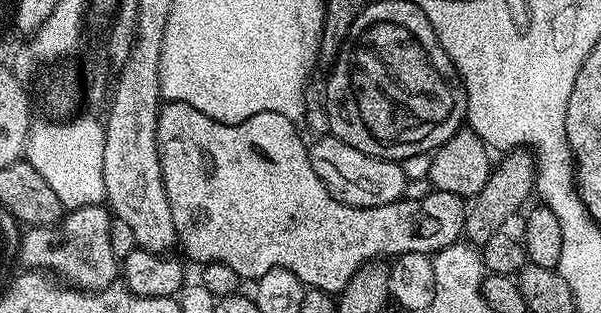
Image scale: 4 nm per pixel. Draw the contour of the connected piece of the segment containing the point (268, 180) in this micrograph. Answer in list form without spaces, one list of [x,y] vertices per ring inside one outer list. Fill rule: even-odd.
[[[170,101],[161,104],[160,111],[156,114],[156,143],[158,145],[158,159],[162,169],[162,183],[166,187],[166,195],[170,203],[170,215],[174,215],[174,227],[176,228],[176,239],[179,248],[184,248],[185,255],[183,254],[183,256],[189,262],[192,260],[200,261],[199,263],[210,261],[226,263],[226,267],[234,267],[234,271],[238,271],[241,279],[248,279],[248,277],[258,279],[262,275],[266,275],[266,271],[271,269],[285,269],[293,273],[309,289],[321,289],[327,293],[339,295],[344,292],[349,279],[369,261],[395,259],[406,252],[432,255],[457,242],[464,227],[465,217],[465,210],[462,207],[460,209],[460,205],[462,205],[461,198],[449,193],[437,192],[435,195],[424,199],[414,199],[413,201],[401,199],[389,205],[370,207],[369,209],[342,203],[334,195],[330,195],[326,183],[322,183],[322,179],[318,179],[318,175],[314,175],[314,167],[310,167],[308,162],[308,145],[306,141],[300,138],[296,125],[297,122],[293,118],[281,113],[259,113],[237,125],[227,125],[221,121],[210,119],[210,115],[202,115],[202,111],[190,107],[184,101]],[[436,208],[444,210],[441,213],[432,213],[432,209]]]

